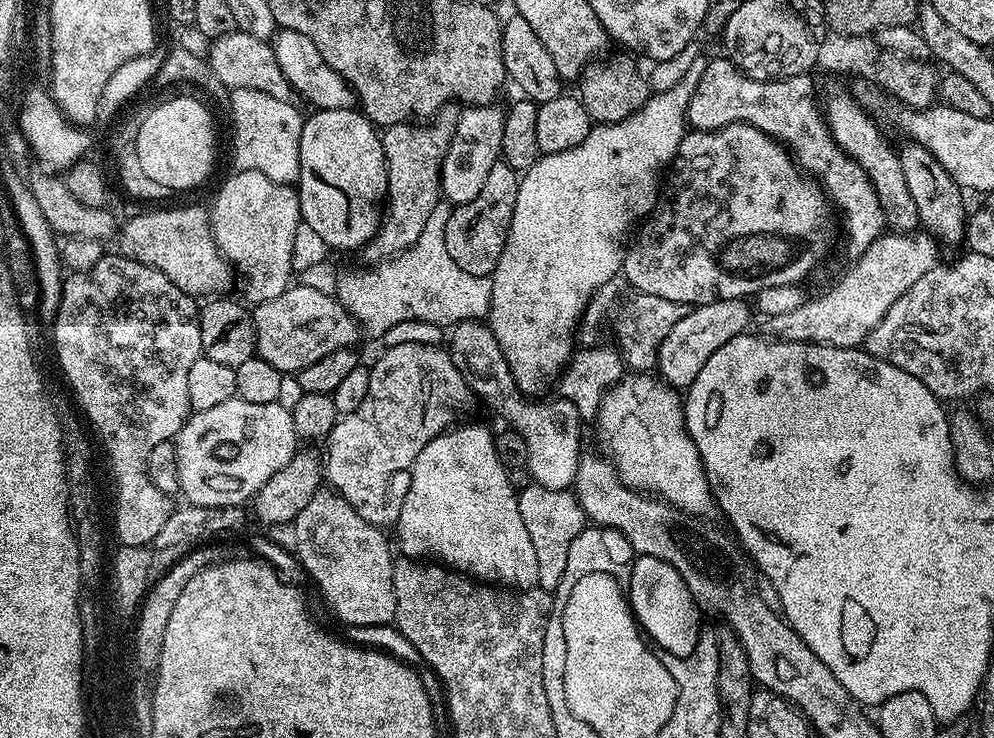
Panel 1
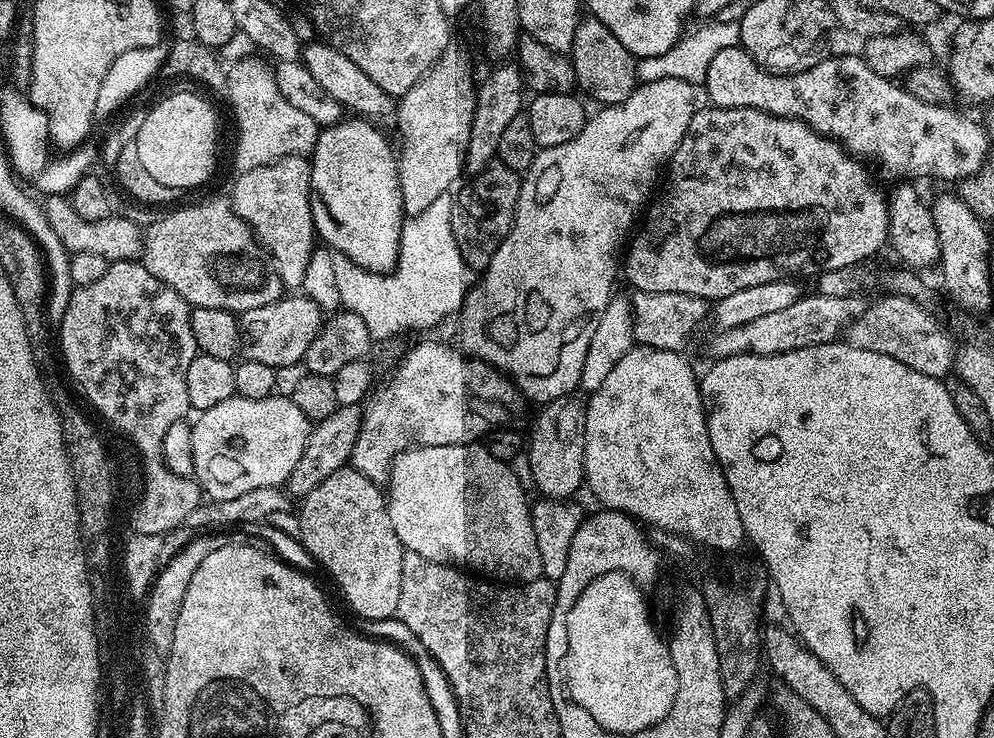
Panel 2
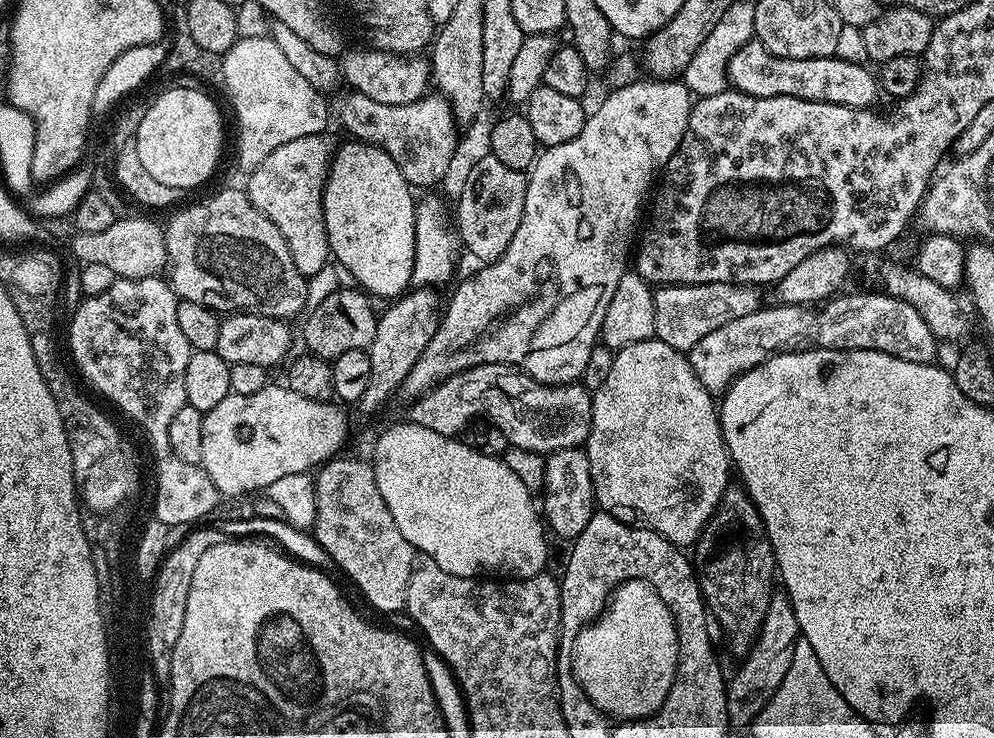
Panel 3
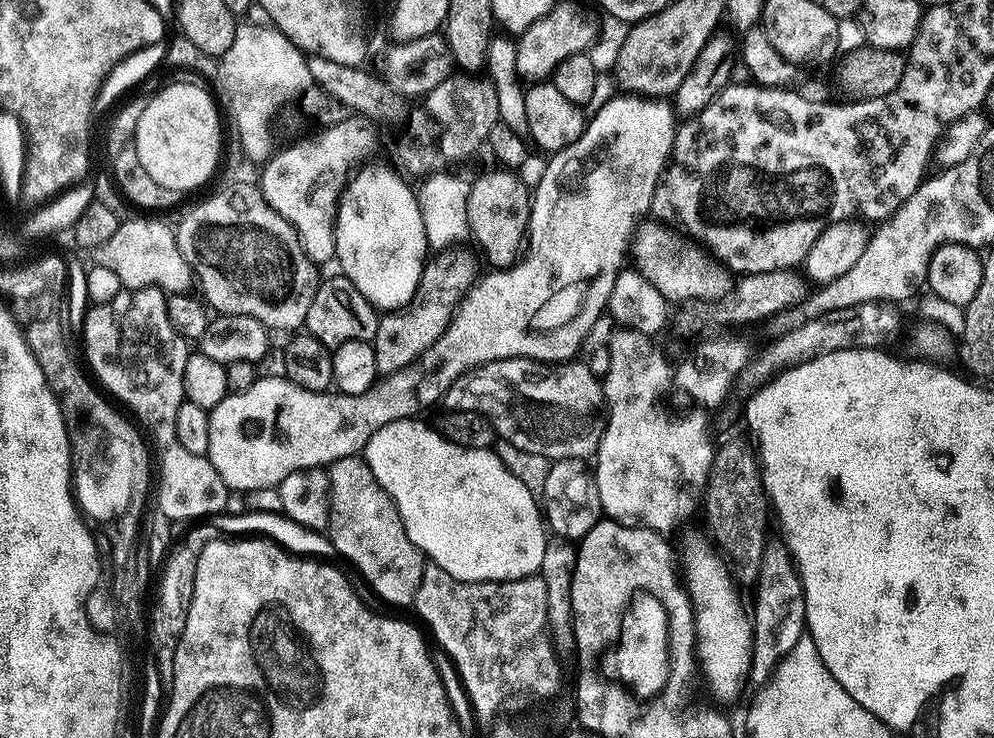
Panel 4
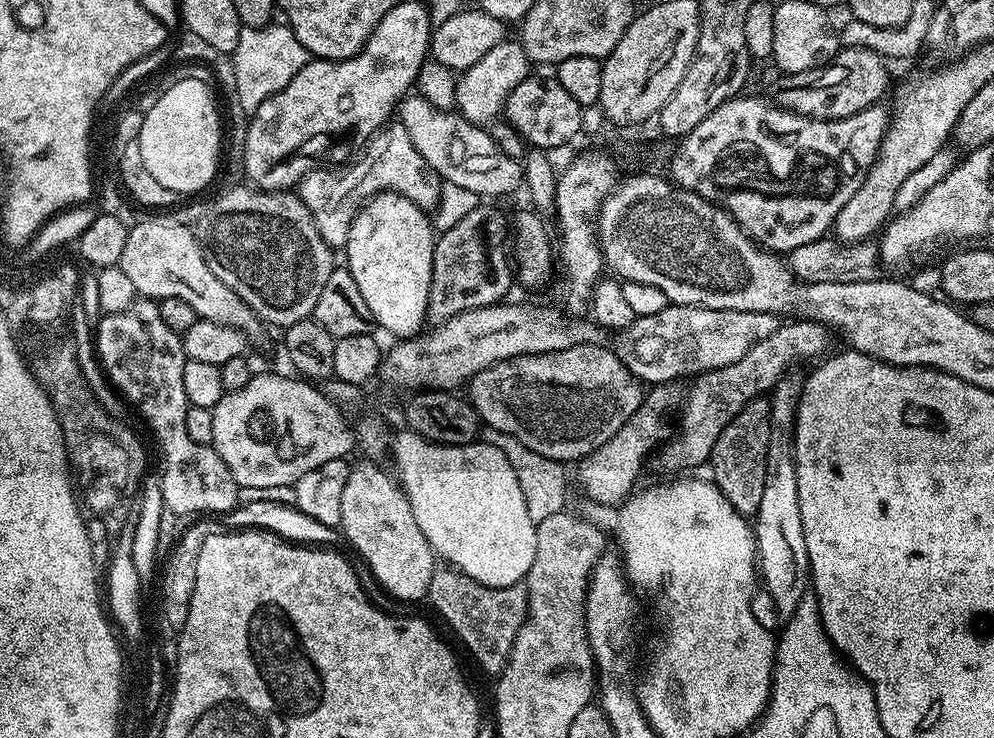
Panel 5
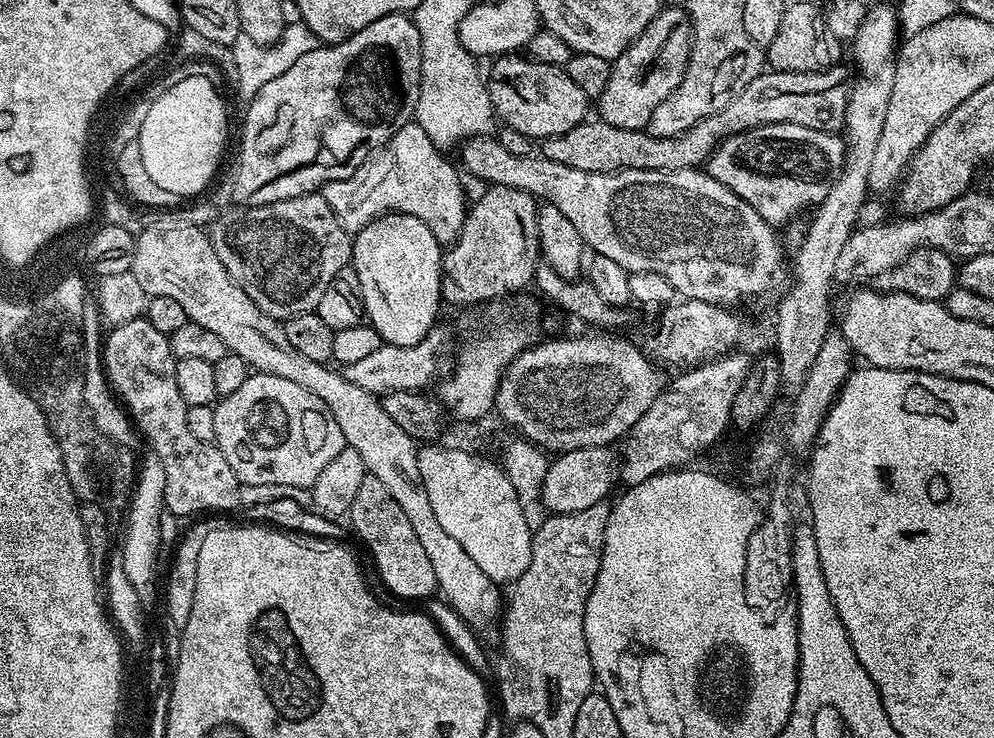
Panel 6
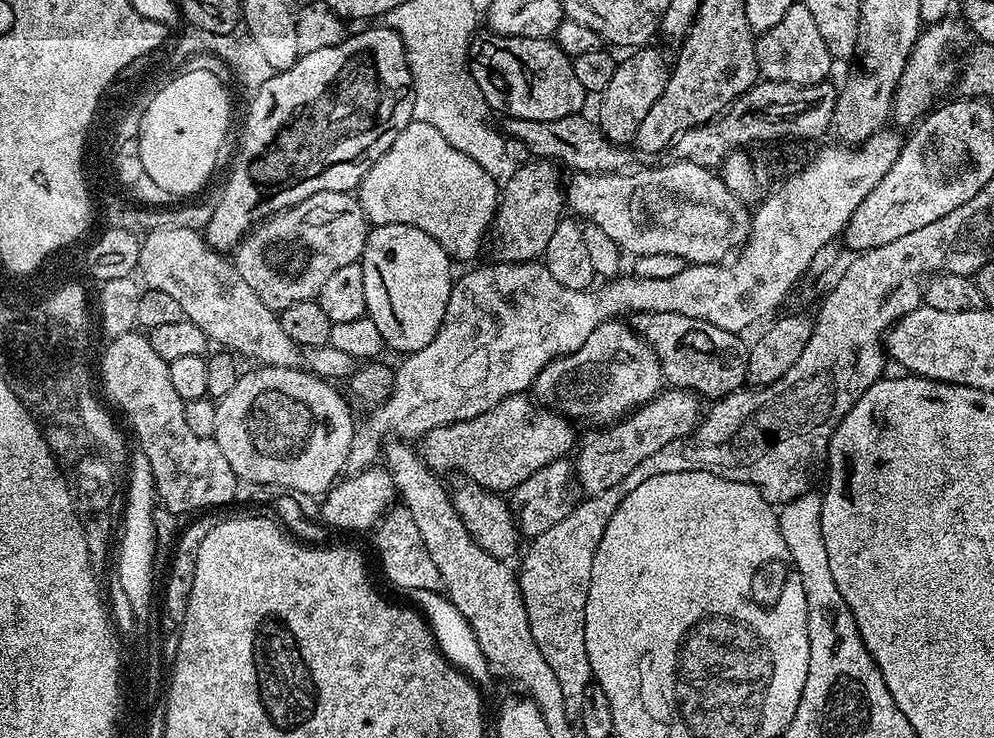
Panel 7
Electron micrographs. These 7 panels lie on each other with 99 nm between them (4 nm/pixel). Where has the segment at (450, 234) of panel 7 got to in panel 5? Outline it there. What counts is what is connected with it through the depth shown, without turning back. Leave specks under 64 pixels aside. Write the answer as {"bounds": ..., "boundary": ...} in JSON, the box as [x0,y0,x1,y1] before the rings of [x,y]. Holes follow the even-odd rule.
{"bounds":[298,123,442,250],"boundary":[[[401,123],[385,124],[372,137],[370,144],[376,149],[373,152],[365,151],[351,166],[318,167],[307,172],[298,185],[299,198],[310,210],[318,226],[318,234],[322,234],[328,247],[333,250],[343,249],[347,245],[356,211],[380,192],[397,192],[425,210],[435,209],[440,201],[442,179],[415,149],[410,134]]]}

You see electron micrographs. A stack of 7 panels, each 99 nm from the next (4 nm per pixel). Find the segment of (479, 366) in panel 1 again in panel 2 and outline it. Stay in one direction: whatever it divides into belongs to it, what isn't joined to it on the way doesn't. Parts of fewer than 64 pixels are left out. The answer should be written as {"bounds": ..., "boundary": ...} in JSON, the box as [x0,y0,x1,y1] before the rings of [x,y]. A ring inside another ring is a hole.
{"bounds":[526,394,587,499],"boundary":[[[578,394],[563,396],[543,405],[538,416],[532,424],[532,430],[528,433],[528,447],[526,450],[530,462],[530,469],[534,480],[535,489],[547,499],[571,499],[580,486],[585,483],[585,424],[587,418],[587,401]]]}

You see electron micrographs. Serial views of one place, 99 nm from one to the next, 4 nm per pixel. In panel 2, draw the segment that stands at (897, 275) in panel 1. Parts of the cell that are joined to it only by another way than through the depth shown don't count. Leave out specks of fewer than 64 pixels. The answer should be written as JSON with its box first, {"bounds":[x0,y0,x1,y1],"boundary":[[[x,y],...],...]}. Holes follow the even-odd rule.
{"bounds":[712,294,866,357],"boundary":[[[802,294],[794,306],[785,306],[763,318],[751,322],[742,322],[742,326],[724,328],[717,331],[712,340],[713,357],[737,356],[738,354],[754,354],[755,356],[773,356],[786,354],[790,350],[802,350],[819,344],[831,344],[836,336],[845,331],[856,317],[864,313],[866,300],[862,295],[853,294],[848,297],[824,297],[817,294]]]}

